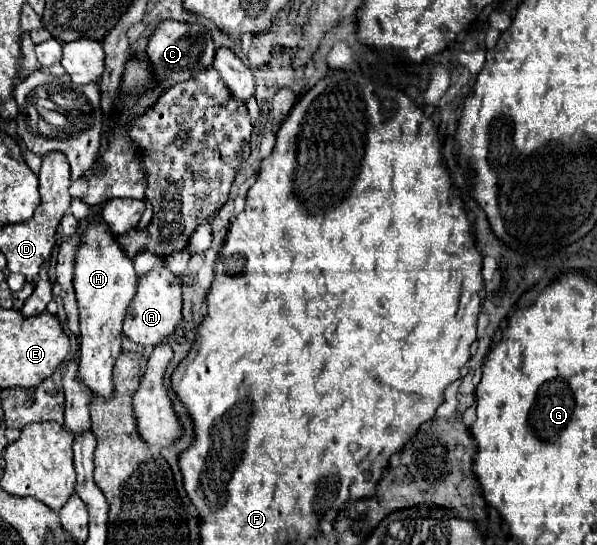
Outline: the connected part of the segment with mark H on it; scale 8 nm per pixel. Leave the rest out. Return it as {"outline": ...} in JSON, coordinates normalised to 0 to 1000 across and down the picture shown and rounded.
{"outline":[[[178,409],[151,413],[141,431],[134,457],[127,464],[127,497],[124,497],[124,530],[134,571],[134,662],[131,662],[131,695],[161,728],[188,732],[191,703],[188,681],[191,662],[201,651],[204,622],[204,589],[228,538],[228,497],[221,475],[198,453],[191,431]]]}

